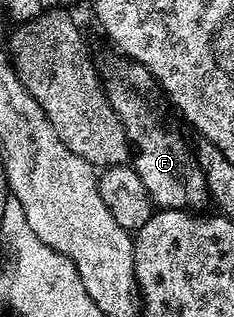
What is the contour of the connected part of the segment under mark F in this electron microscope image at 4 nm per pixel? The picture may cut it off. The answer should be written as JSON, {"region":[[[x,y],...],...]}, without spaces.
{"region":[[[119,59],[112,61],[105,69],[102,69],[102,84],[105,93],[108,94],[108,102],[114,107],[114,111],[124,124],[124,130],[128,136],[131,148],[134,150],[134,168],[137,175],[142,179],[146,191],[150,195],[153,206],[160,209],[187,209],[189,211],[200,211],[205,204],[209,204],[208,184],[199,164],[194,160],[193,150],[184,142],[184,137],[176,129],[160,122],[154,106],[148,102],[147,93],[154,89],[152,72],[145,65],[139,65],[131,59]]]}

